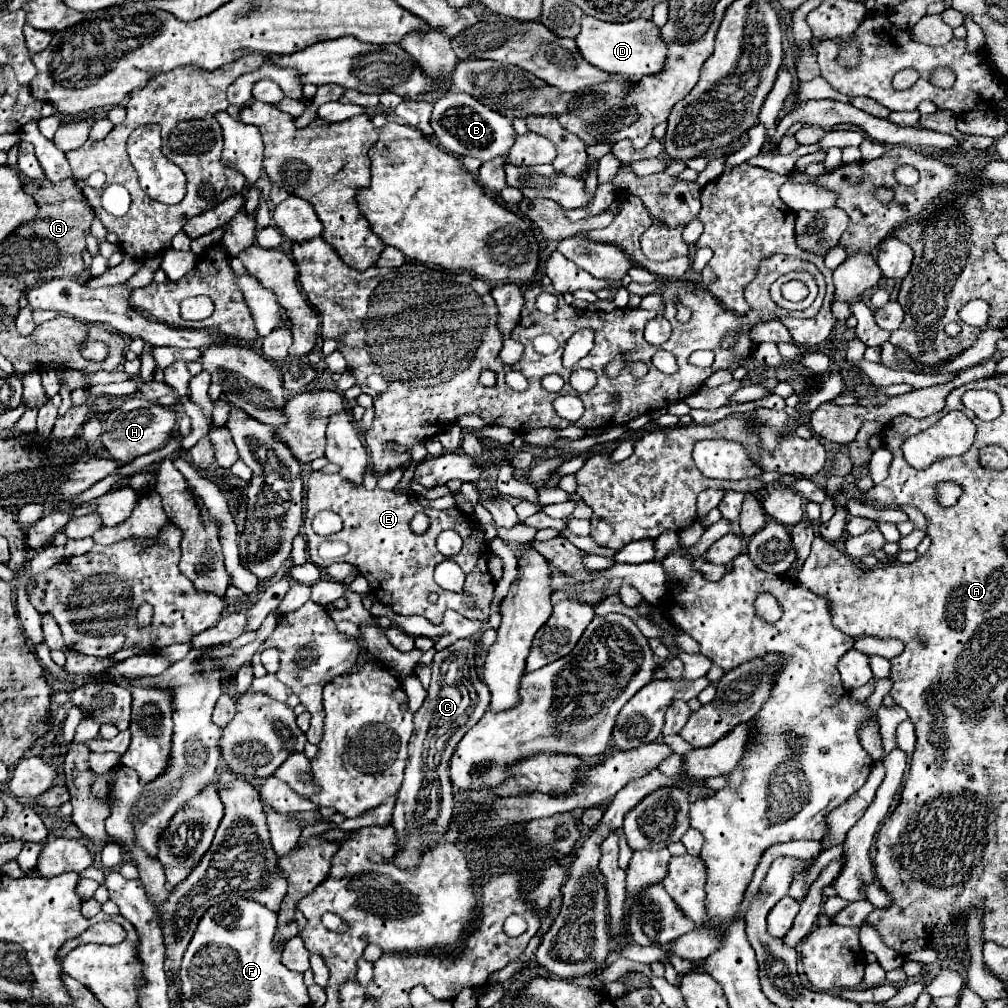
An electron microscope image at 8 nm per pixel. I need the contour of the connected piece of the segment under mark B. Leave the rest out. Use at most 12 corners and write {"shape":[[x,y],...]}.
{"shape":[[468,93],[430,117],[440,145],[482,163],[506,157],[512,121]]}

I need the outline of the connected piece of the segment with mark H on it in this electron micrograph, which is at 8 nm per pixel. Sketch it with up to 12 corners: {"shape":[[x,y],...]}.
{"shape":[[130,399],[106,415],[102,443],[114,461],[166,445],[170,407]]}

